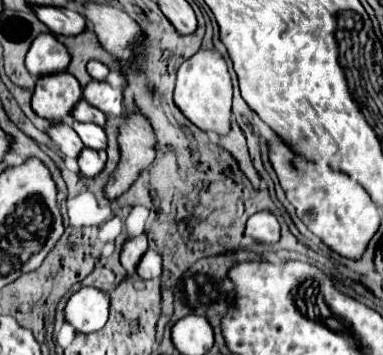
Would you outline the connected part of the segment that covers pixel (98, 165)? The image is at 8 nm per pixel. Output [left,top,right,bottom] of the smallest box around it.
[77,148,107,178]

